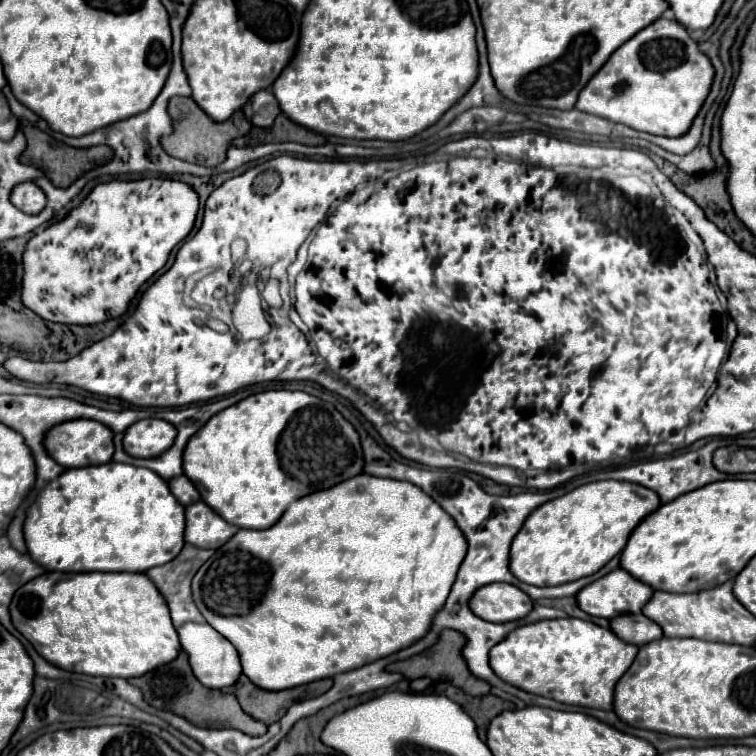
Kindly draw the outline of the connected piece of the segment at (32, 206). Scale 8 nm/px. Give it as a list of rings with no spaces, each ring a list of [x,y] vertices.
[[[34,182],[16,184],[16,188],[12,190],[10,200],[18,210],[22,210],[26,214],[38,214],[46,204],[44,192]]]

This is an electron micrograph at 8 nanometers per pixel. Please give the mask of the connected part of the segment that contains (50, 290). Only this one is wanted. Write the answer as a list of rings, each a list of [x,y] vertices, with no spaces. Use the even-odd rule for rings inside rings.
[[[140,178],[140,180],[110,180],[92,188],[92,192],[68,212],[60,222],[38,230],[24,250],[24,280],[22,302],[34,314],[48,322],[92,326],[118,318],[128,310],[138,288],[164,268],[172,248],[182,242],[196,220],[198,194],[180,180],[170,178]]]

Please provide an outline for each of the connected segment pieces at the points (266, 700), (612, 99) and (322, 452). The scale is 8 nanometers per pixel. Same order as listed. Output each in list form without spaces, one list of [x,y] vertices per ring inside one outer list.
[[[244,674],[236,682],[236,698],[246,714],[252,718],[272,724],[278,722],[284,712],[298,700],[306,700],[312,696],[324,694],[332,686],[332,680],[320,680],[304,686],[296,686],[290,690],[280,690],[280,692],[268,692],[258,686],[254,686]]]
[[[660,18],[636,32],[624,42],[592,76],[578,96],[576,108],[597,116],[606,116],[634,130],[658,136],[682,136],[688,132],[694,116],[702,108],[714,68],[698,44],[688,36],[688,30],[676,20]]]
[[[288,390],[260,392],[220,410],[208,420],[208,424],[204,424],[204,428],[200,428],[200,432],[196,432],[196,436],[192,436],[192,440],[188,440],[184,448],[184,474],[196,484],[200,498],[226,522],[252,530],[270,528],[278,522],[290,502],[360,474],[362,464],[360,436],[338,410],[306,392]]]

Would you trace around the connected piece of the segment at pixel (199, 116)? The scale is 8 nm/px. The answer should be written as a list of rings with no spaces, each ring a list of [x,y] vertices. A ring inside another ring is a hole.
[[[174,96],[170,100],[168,114],[172,116],[174,130],[172,130],[170,136],[164,136],[164,140],[160,140],[162,148],[174,158],[204,164],[204,166],[218,166],[226,156],[230,140],[244,136],[252,126],[244,118],[242,112],[234,112],[226,122],[214,122],[192,98],[184,98],[184,96]]]

